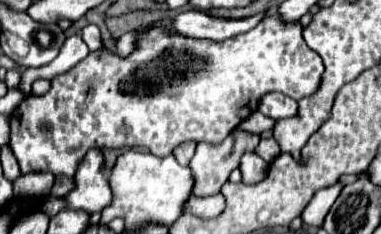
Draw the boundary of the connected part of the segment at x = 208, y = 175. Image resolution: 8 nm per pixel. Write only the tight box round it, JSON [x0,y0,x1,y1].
[189,130,259,196]

